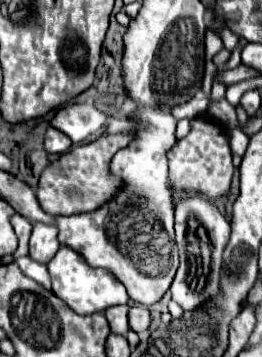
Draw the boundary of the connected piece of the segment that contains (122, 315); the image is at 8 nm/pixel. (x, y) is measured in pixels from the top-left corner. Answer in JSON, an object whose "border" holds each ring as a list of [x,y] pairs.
{"border":[[[129,304],[125,306],[113,306],[113,308],[109,308],[109,310],[105,310],[105,316],[107,316],[107,320],[109,320],[109,326],[111,326],[111,330],[115,332],[115,334],[121,334],[121,336],[125,336],[127,332],[129,332]]]}

